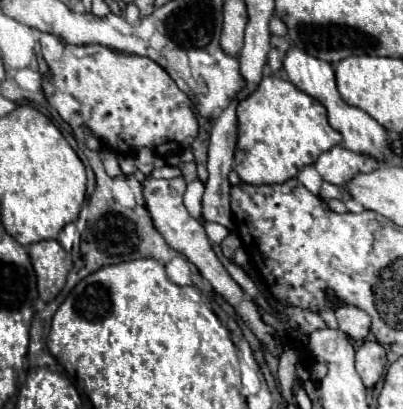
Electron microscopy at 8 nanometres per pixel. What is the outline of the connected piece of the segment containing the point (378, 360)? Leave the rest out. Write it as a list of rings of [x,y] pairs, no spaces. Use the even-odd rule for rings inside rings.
[[[365,341],[357,349],[357,359],[355,359],[355,369],[359,371],[365,387],[373,387],[385,369],[385,347],[377,341]]]

